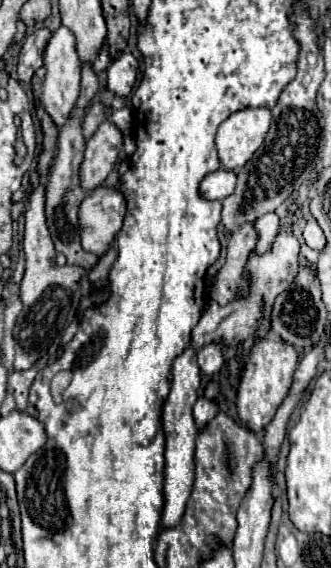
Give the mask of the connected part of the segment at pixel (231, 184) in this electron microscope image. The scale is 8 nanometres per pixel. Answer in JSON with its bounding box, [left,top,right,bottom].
[200,169,236,201]

